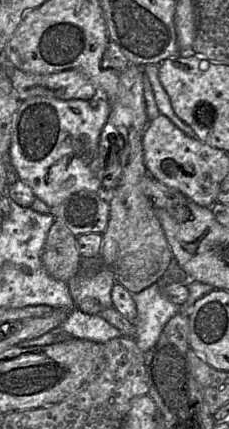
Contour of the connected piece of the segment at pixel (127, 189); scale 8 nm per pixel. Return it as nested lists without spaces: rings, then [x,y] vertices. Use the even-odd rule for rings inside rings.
[[[137,140],[123,167],[117,187],[112,190],[102,189],[102,194],[110,204],[110,216],[102,234],[99,255],[114,274],[115,283],[121,284],[131,294],[141,292],[159,281],[173,258],[154,206],[140,188],[140,182],[146,174],[149,173],[144,165],[142,140]]]

